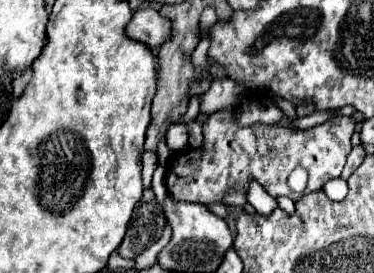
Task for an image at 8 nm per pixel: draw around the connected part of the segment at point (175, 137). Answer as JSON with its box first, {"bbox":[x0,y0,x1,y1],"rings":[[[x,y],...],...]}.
{"bbox":[166,124,188,152],"rings":[[[174,124],[168,128],[168,134],[166,134],[166,140],[168,140],[168,146],[174,150],[174,152],[184,152],[188,148],[188,126],[186,124]]]}

